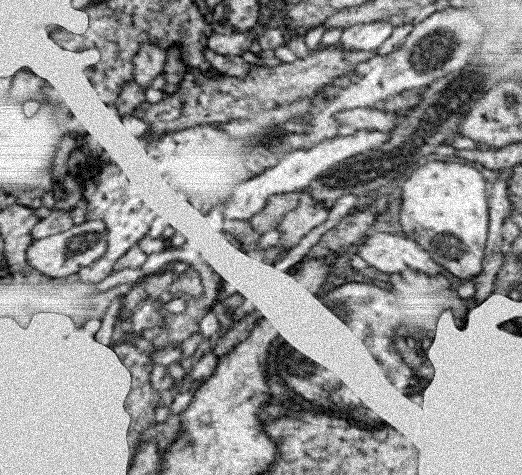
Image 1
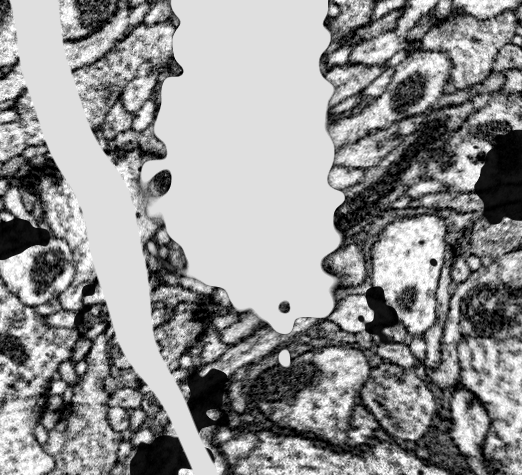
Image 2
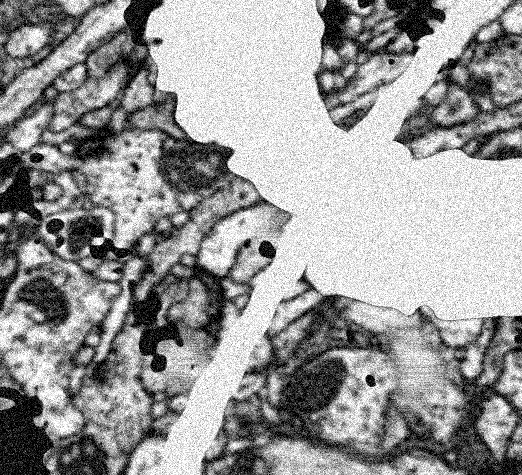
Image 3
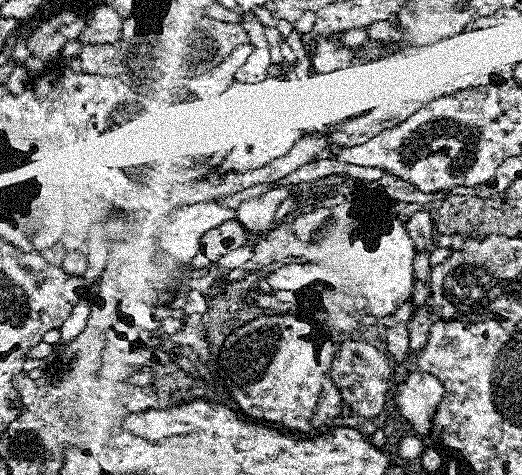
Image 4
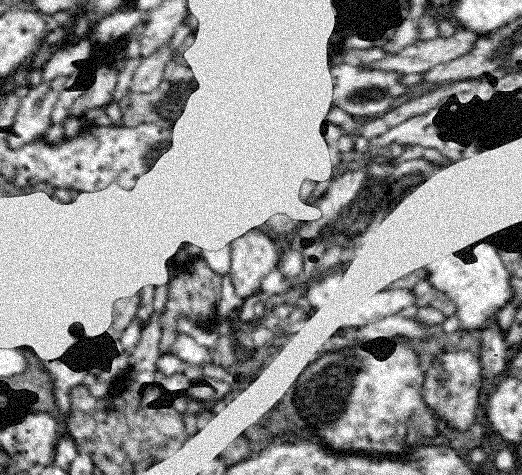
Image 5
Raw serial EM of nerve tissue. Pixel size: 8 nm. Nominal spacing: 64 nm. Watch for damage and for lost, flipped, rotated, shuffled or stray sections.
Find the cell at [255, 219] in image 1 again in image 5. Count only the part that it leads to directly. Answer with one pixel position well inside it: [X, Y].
[247, 265]

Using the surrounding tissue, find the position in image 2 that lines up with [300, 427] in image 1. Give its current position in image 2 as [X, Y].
[260, 447]

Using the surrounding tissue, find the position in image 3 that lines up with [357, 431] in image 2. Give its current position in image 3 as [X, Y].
[388, 442]

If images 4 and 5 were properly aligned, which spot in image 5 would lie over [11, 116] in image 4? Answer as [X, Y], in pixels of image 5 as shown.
[50, 172]

